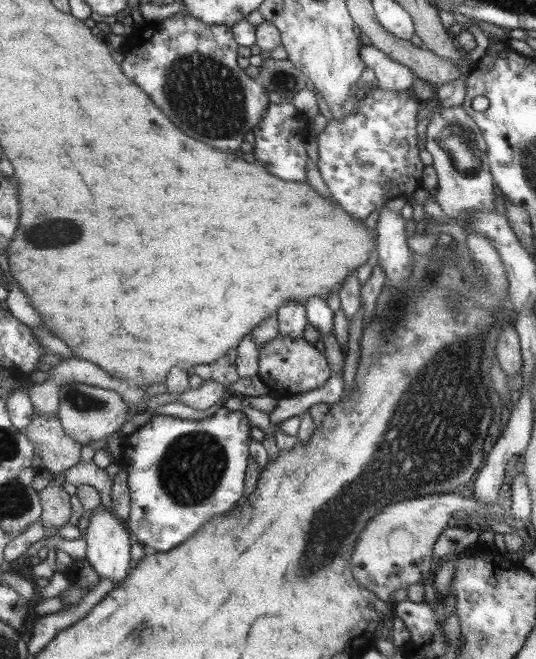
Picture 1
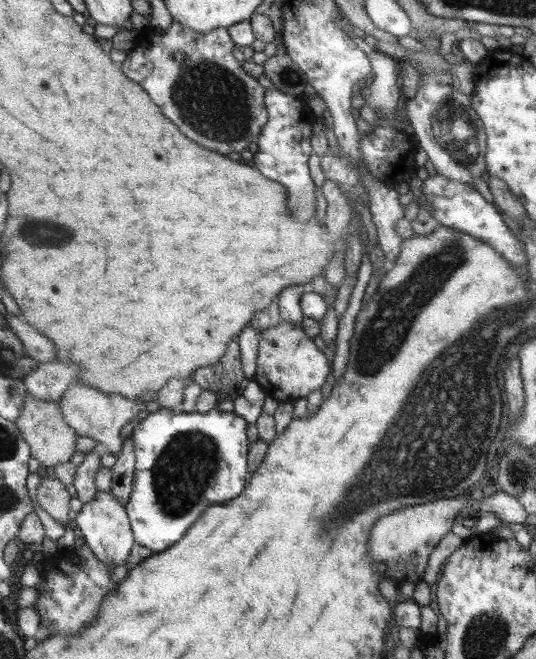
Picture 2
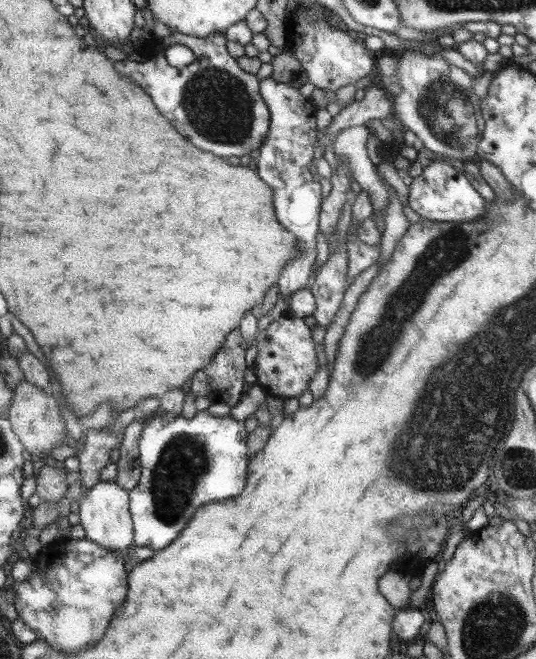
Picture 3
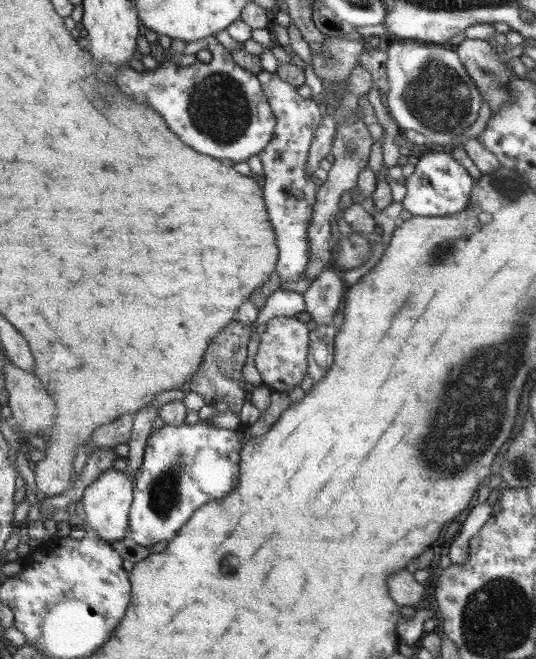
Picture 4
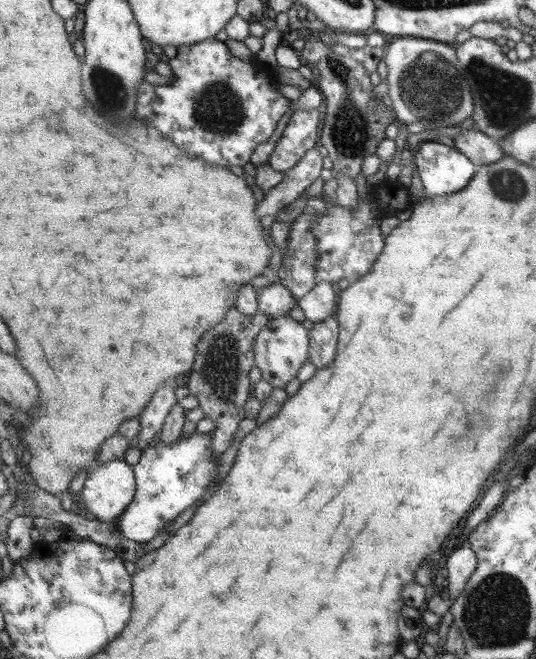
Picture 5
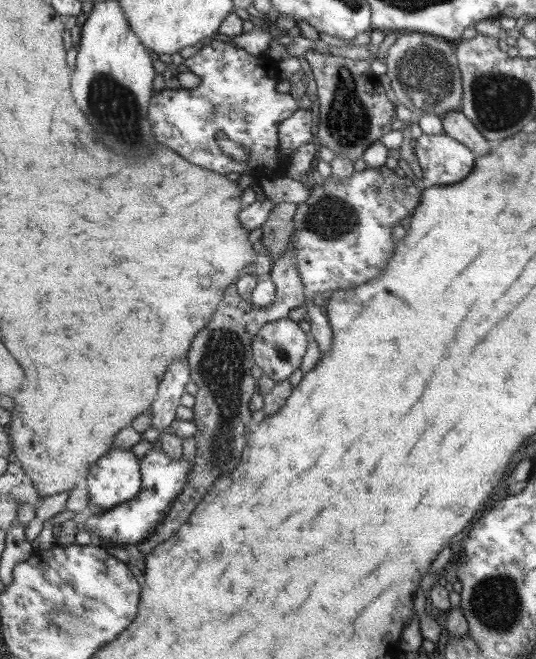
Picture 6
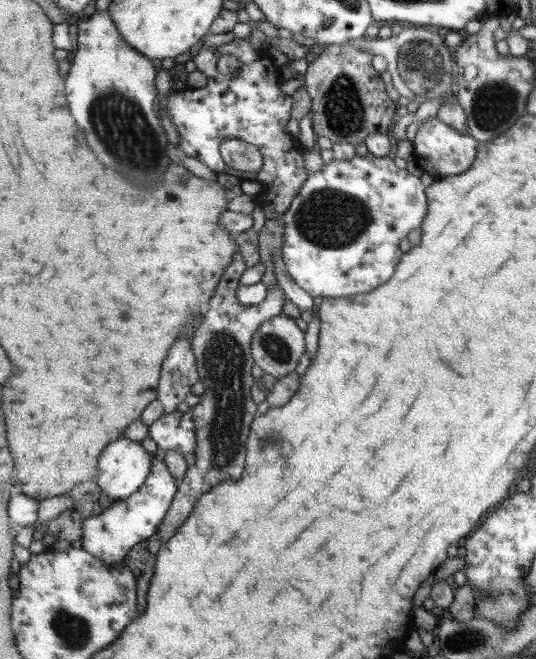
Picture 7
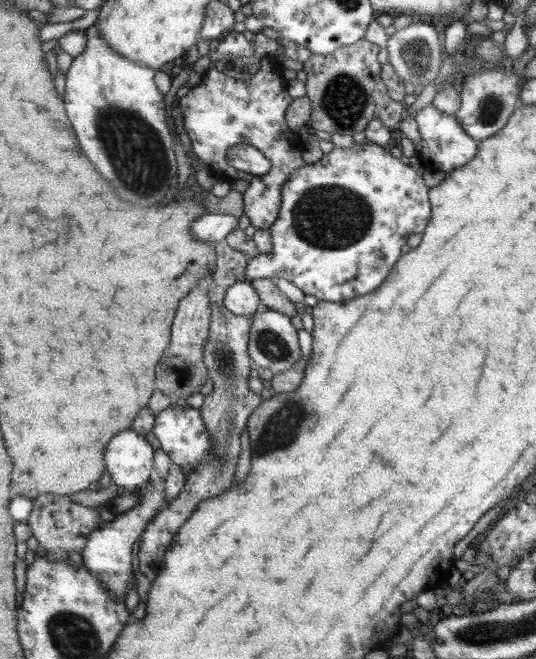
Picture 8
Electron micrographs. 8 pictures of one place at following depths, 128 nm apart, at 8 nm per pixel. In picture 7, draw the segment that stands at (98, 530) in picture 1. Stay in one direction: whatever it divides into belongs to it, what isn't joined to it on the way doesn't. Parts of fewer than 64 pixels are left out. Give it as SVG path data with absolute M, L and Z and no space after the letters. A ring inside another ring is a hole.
M122 436L109 442L97 459L97 481L100 494L111 500L133 495L147 479L151 469L151 456L139 442Z

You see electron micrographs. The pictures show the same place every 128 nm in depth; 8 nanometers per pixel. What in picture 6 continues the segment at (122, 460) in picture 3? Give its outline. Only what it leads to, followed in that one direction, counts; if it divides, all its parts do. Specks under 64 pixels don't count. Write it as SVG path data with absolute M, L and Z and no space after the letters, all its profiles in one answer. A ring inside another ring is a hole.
M173 360L160 381L159 391L150 408L150 427L153 430L164 430L175 419L175 409L180 405L185 385L190 381L186 360Z

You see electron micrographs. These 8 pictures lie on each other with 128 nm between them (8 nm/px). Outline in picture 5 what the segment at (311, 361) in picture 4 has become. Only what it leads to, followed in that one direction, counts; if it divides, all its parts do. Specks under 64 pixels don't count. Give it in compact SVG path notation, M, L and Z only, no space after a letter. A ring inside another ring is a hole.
M333 317L313 322L308 329L308 362L317 369L325 368L334 358L338 337L337 321Z

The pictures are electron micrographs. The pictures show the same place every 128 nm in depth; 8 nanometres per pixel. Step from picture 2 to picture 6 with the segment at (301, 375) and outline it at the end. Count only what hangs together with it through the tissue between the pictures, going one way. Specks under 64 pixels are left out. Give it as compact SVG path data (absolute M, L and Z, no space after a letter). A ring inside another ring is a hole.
M287 317L264 324L252 340L256 366L274 384L288 379L301 365L307 340L297 323Z

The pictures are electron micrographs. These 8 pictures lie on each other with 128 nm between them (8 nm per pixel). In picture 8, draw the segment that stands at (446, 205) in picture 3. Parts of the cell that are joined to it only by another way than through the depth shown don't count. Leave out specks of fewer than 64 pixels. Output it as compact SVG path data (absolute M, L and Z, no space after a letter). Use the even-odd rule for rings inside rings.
M431 102L425 108L417 110L414 119L417 123L421 148L417 156L424 165L425 171L441 170L441 172L449 173L455 170L456 167L467 164L475 156L477 142L465 134L465 131L459 126L454 116L443 114Z

